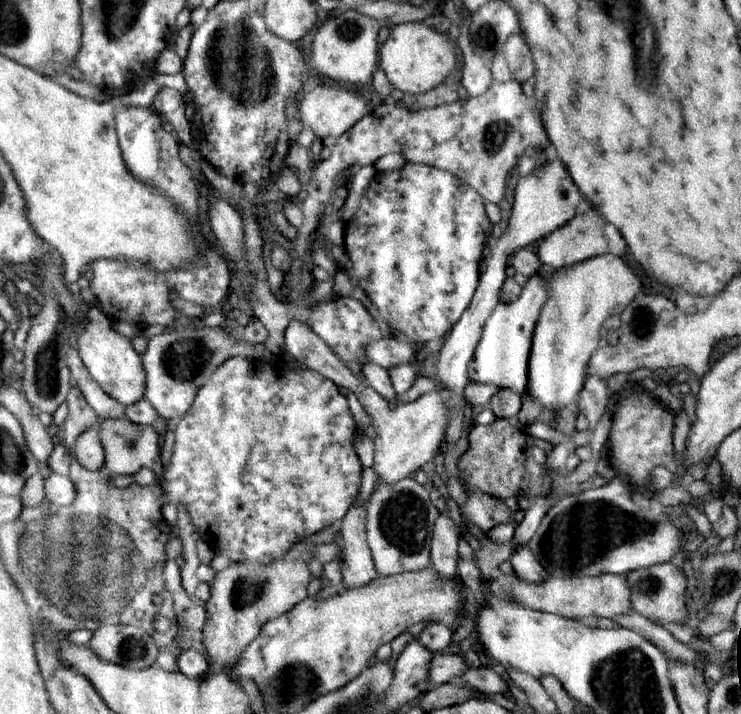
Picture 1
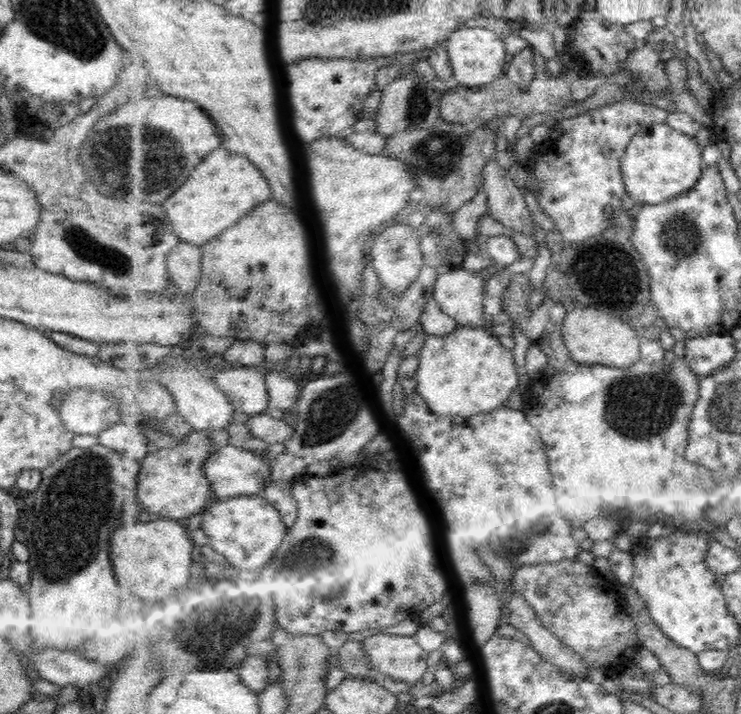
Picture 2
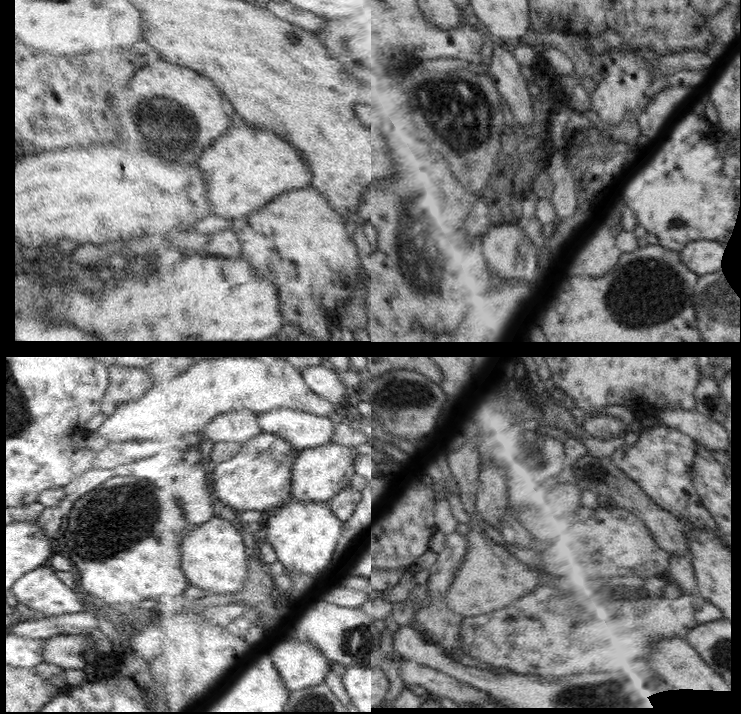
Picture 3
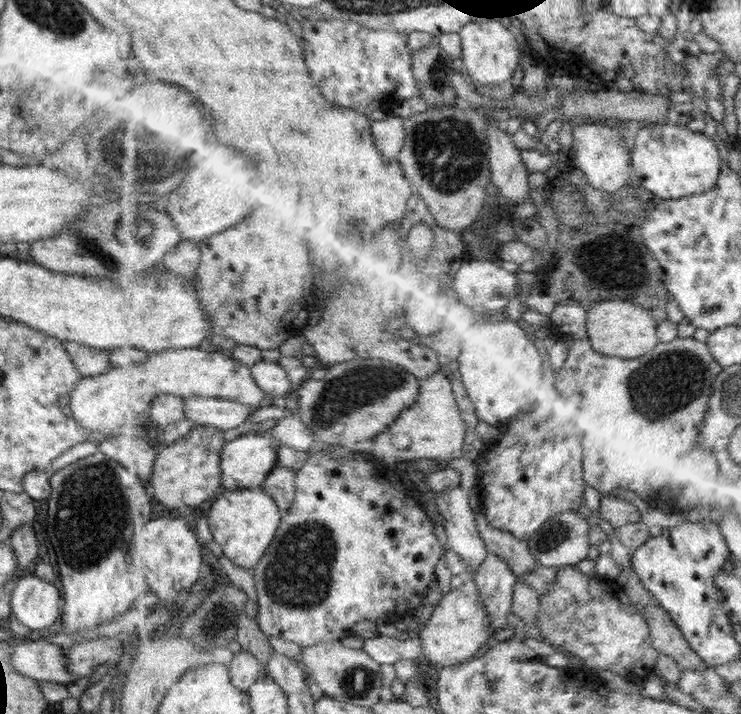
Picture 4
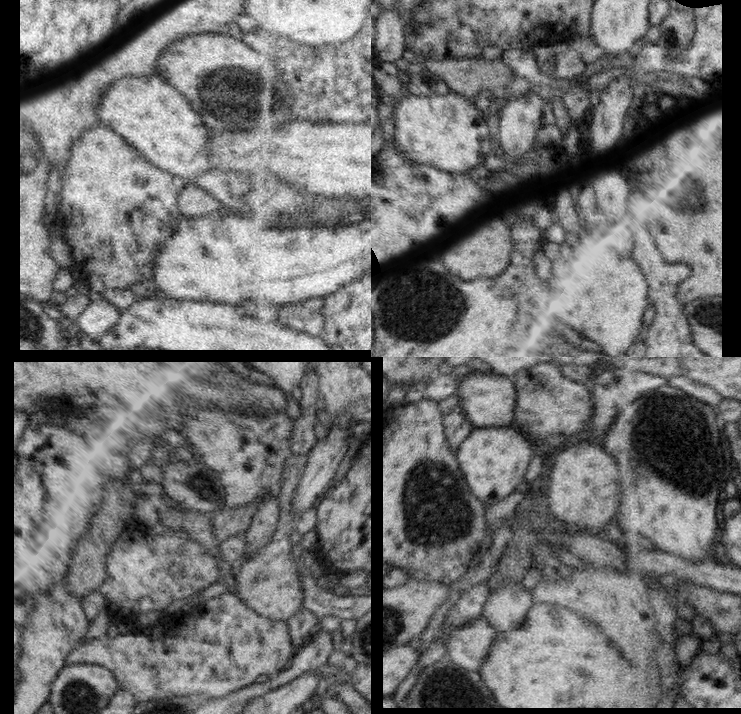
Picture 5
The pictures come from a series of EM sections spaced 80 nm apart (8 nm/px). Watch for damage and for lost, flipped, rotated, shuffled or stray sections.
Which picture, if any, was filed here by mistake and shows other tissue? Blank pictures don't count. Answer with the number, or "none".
1

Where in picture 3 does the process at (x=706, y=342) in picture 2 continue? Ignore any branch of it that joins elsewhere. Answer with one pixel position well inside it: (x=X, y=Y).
(x=704, y=256)

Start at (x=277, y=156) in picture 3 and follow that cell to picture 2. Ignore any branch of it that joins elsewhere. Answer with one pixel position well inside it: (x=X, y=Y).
(x=227, y=187)

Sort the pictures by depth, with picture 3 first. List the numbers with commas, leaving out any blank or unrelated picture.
3, 5, 4, 2

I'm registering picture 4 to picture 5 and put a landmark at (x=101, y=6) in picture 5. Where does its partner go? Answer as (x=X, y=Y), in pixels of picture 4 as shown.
(x=320, y=37)

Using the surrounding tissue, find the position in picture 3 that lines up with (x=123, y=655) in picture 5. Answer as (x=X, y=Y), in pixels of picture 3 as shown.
(x=665, y=616)

